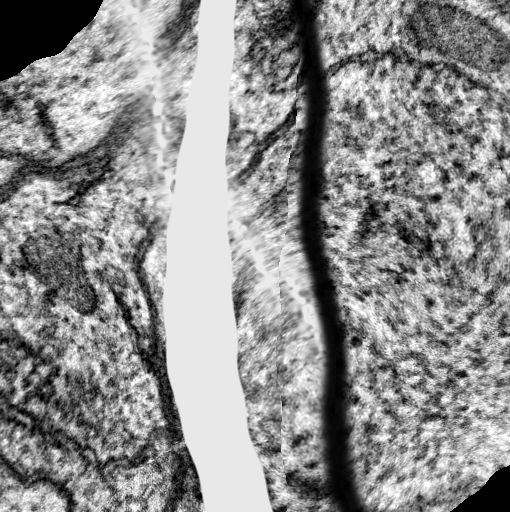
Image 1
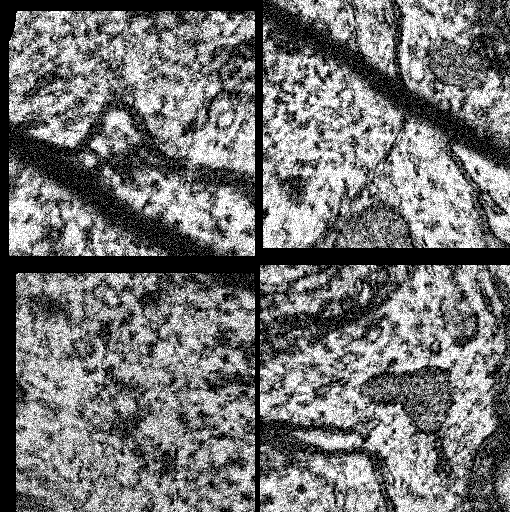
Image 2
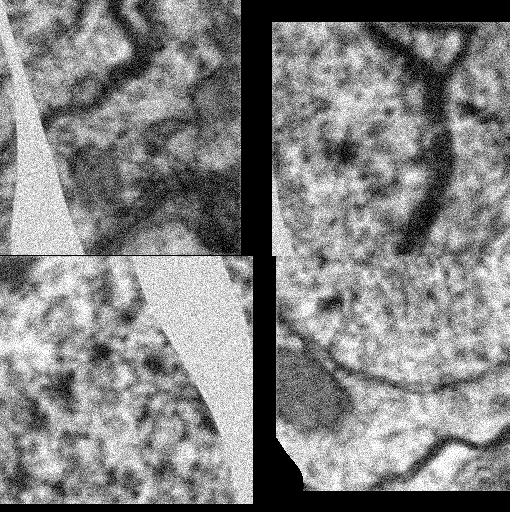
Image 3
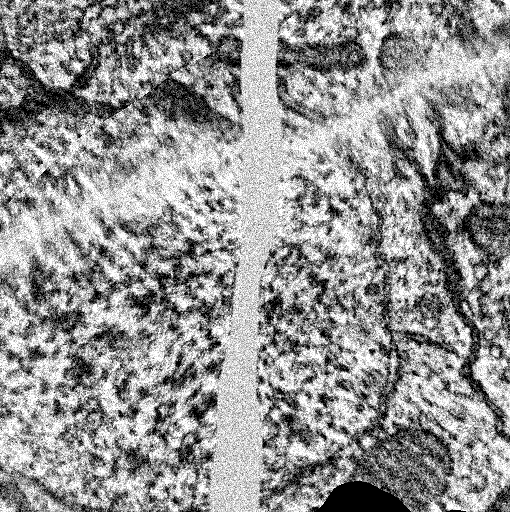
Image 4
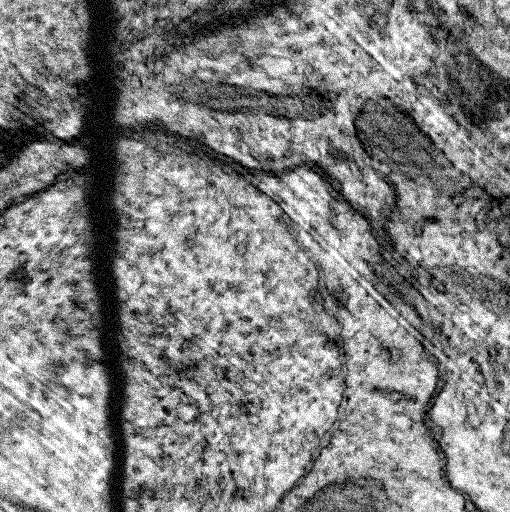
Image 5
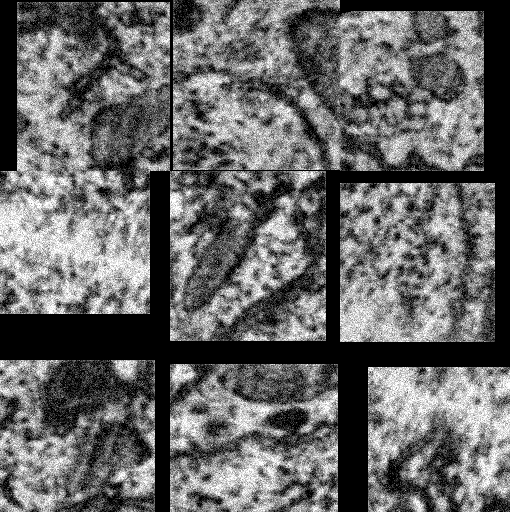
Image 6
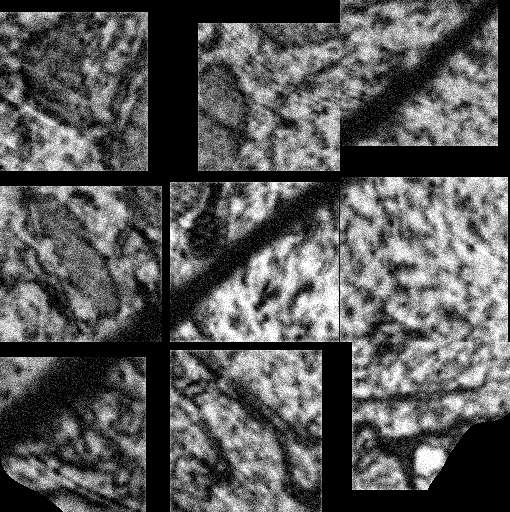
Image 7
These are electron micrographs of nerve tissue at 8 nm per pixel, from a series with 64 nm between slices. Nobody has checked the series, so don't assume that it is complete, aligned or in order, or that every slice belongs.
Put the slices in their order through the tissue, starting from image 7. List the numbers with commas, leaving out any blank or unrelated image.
7, 6, 5, 4, 3, 2, 1

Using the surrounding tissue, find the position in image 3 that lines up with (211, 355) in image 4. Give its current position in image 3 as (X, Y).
(122, 497)

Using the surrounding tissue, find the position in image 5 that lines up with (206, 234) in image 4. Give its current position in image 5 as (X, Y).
(170, 292)

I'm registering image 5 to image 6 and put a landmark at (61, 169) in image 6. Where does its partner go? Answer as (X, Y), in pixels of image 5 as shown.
(340, 84)

